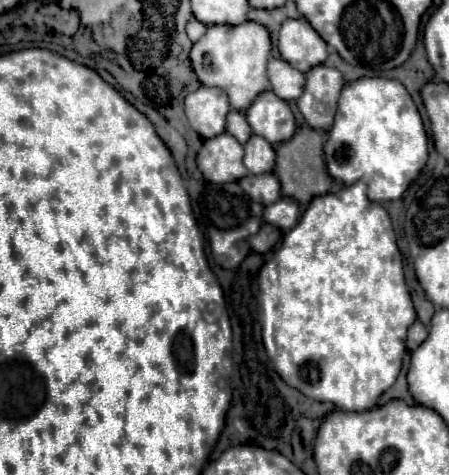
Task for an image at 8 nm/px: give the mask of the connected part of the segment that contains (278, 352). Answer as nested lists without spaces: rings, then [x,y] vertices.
[[[356,181],[338,193],[312,199],[298,225],[284,235],[274,257],[256,275],[252,276],[250,315],[254,327],[260,327],[276,373],[310,399],[330,401],[344,411],[372,409],[400,373],[406,331],[416,311],[404,283],[392,221],[380,203],[368,199],[366,185]]]

